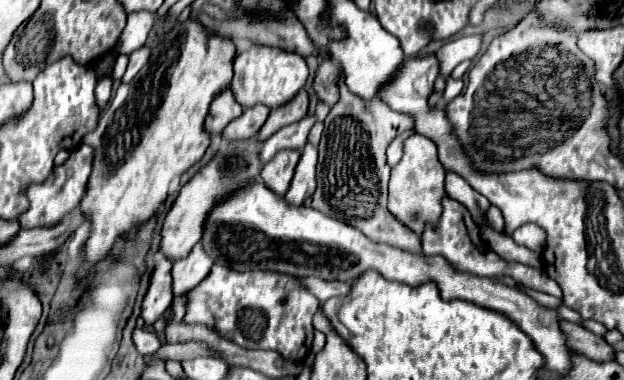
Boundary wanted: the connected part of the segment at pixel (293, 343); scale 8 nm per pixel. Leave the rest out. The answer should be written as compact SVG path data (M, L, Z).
M214 264L210 274L188 292L186 324L206 324L222 332L228 340L242 348L276 350L288 360L302 360L314 336L312 316L320 302L312 296L298 278L288 274L276 274L268 270L236 272Z

